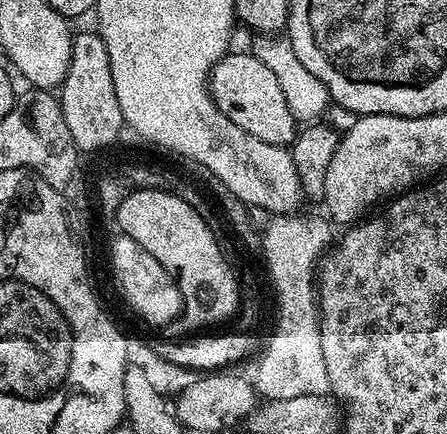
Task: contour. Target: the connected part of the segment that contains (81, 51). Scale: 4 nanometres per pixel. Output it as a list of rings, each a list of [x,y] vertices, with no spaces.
[[[77,32],[73,36],[70,67],[66,71],[66,79],[60,84],[58,90],[62,115],[66,119],[66,127],[70,127],[70,135],[81,154],[96,153],[99,149],[114,144],[120,129],[125,128],[122,107],[118,107],[118,95],[114,91],[114,75],[110,75],[110,55],[106,55],[106,43],[102,43],[99,32],[91,32]]]

